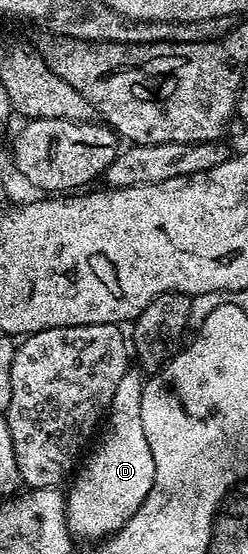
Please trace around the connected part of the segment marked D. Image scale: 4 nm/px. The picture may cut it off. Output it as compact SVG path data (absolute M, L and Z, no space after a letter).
M129 367L116 386L112 404L107 410L101 438L92 454L79 467L72 488L67 491L67 526L73 535L86 538L109 537L124 526L142 507L155 480L155 461L144 433L140 406L146 385L145 373Z

